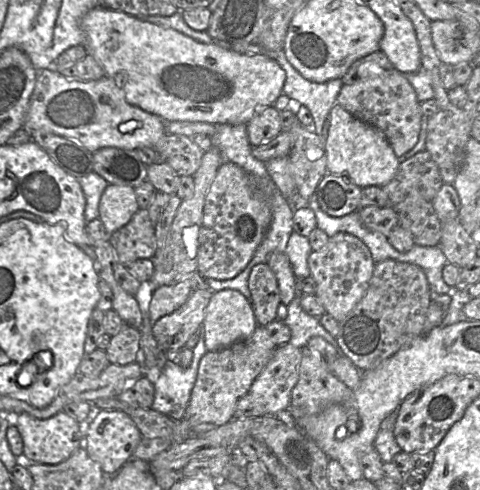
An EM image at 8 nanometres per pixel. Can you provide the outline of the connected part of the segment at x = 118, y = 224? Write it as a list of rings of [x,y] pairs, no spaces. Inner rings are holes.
[[[108,184],[99,202],[99,218],[111,234],[128,223],[139,209],[135,188]]]

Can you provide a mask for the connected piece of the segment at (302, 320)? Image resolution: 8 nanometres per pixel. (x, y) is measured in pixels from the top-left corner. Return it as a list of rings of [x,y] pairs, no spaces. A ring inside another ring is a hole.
[[[299,290],[293,300],[284,306],[281,304],[278,317],[291,331],[290,343],[298,348],[304,348],[308,345],[312,337],[319,336],[324,338],[330,344],[335,345],[338,351],[342,353],[336,337],[332,336],[320,323],[319,318],[307,314],[301,307],[300,297],[302,291]]]

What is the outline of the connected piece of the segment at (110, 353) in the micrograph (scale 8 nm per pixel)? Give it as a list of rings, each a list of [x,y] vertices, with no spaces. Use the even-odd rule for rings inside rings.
[[[123,323],[119,332],[111,336],[105,351],[110,363],[124,365],[137,361],[141,364],[139,329]]]

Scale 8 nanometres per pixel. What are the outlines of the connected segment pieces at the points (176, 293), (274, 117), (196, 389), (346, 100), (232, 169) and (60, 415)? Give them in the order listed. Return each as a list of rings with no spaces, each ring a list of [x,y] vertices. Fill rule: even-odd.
[[[191,274],[180,275],[172,283],[156,287],[149,303],[152,323],[180,307],[192,293]]]
[[[273,105],[260,108],[247,123],[246,129],[253,147],[270,141],[282,131],[280,111]]]
[[[258,325],[248,338],[217,351],[207,351],[199,362],[184,419],[190,426],[203,422],[219,426],[230,421],[235,416],[237,401],[250,392],[251,385],[269,362],[276,348],[277,345],[265,326]]]
[[[395,68],[387,72],[358,79],[353,84],[343,84],[336,103],[355,118],[383,131],[396,156],[400,158],[417,144],[423,114],[416,92],[405,75]]]
[[[223,162],[205,197],[199,229],[197,271],[205,279],[231,279],[252,259],[272,220],[269,201],[251,185],[251,175],[232,162]]]
[[[63,410],[45,419],[22,412],[17,415],[16,426],[23,439],[23,453],[27,458],[37,463],[59,464],[65,461],[79,448],[82,438],[81,423]]]

